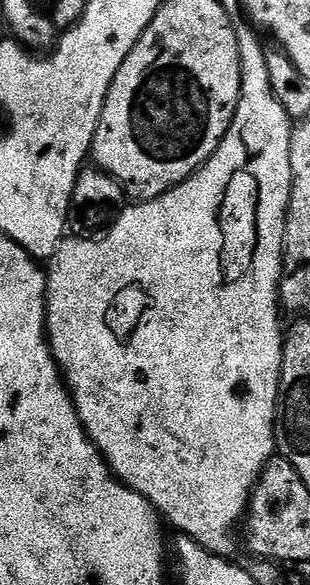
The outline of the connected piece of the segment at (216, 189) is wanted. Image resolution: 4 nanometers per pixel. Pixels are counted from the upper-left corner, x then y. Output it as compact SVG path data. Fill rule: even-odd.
M252 26L249 27L237 27L241 57L241 96L225 140L218 145L214 155L205 162L204 167L167 193L126 206L116 216L117 224L102 239L62 239L48 264L45 284L45 326L49 348L57 358L57 366L65 376L89 438L109 460L114 475L132 491L140 493L170 524L173 522L181 530L182 536L194 539L211 553L226 557L232 556L232 551L237 547L237 535L233 532L233 526L237 519L241 521L246 518L254 487L260 481L265 467L278 454L281 366L285 344L279 296L285 274L285 219L289 216L289 202L293 192L291 137L294 124L271 87L271 76L267 73L265 60L266 44L260 43L257 40L258 32Z

